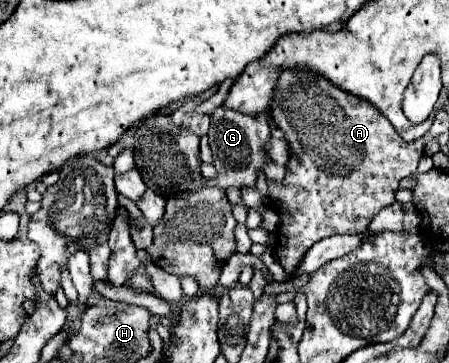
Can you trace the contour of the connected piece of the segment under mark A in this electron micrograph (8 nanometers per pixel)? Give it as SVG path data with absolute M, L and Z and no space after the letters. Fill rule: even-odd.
M290 70L280 76L270 116L272 122L286 132L286 138L292 146L292 160L286 168L284 182L280 186L268 182L274 206L288 210L288 228L282 228L278 240L278 245L282 247L278 262L286 272L294 272L294 268L298 268L302 262L302 256L318 240L334 234L364 232L370 224L370 218L394 200L400 182L416 174L419 161L424 155L424 138L404 142L394 126L382 114L378 114L370 102L360 100L358 96L348 96L348 92L334 88L326 78L316 74L312 76L310 72Z

